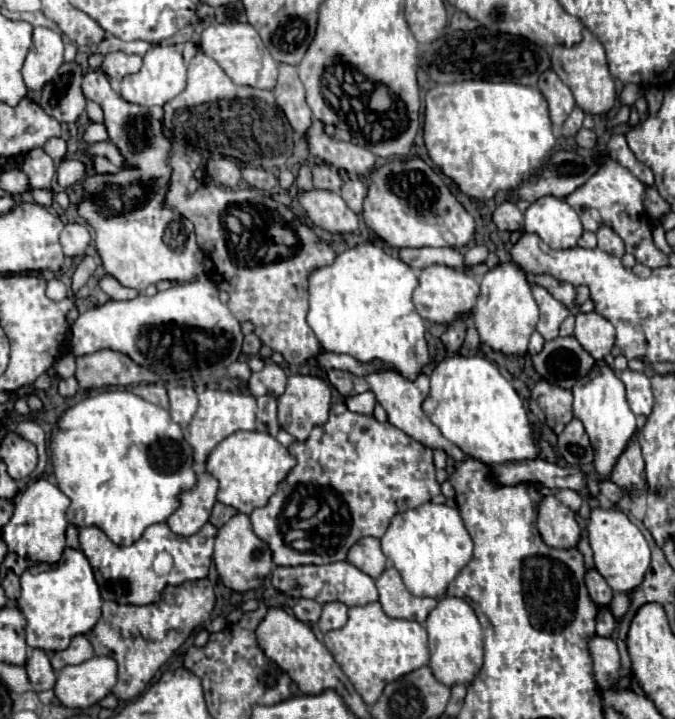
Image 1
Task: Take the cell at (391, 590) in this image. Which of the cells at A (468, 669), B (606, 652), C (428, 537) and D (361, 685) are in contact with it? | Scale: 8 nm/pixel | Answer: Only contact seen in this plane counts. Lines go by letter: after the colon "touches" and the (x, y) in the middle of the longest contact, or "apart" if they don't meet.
A: touches (431, 610)
B: apart
C: touches (406, 586)
D: touches (397, 618)

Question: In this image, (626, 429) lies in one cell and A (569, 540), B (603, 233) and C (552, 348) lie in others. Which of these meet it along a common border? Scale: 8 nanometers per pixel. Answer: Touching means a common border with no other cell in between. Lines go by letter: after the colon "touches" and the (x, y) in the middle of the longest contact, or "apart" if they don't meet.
A: apart
B: apart
C: touches (582, 376)

